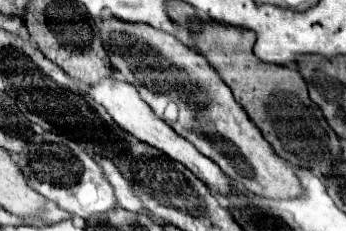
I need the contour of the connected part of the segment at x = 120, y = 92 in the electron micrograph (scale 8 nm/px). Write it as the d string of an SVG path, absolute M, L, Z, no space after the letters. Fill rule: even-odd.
M104 77L102 81L98 81L98 83L94 83L92 87L88 87L88 93L90 93L90 97L94 97L94 101L98 101L98 103L110 113L110 117L112 117L124 131L128 131L128 133L134 135L136 139L140 139L140 141L144 141L144 143L150 143L152 147L160 149L162 153L166 153L166 155L172 157L174 161L180 161L184 167L188 167L190 171L194 171L196 177L202 179L210 189L214 189L214 191L218 191L218 193L228 193L228 191L232 189L232 185L230 185L230 181L226 179L226 175L222 173L222 169L220 169L214 161L210 161L208 157L204 157L190 141L186 141L184 137L176 135L170 125L166 125L162 119L158 119L158 117L152 113L152 109L140 99L140 95L138 95L138 91L136 91L134 85L130 85L130 83L126 83L126 81L118 81L118 79L114 79L114 77Z

